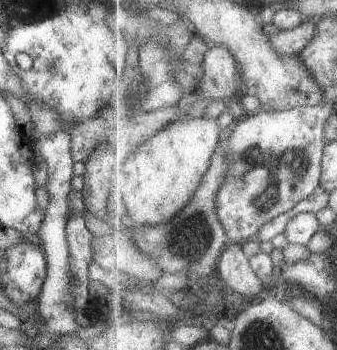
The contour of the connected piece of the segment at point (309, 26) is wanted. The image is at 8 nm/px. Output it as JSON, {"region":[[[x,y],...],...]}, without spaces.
{"region":[[[316,20],[304,21],[299,27],[280,30],[271,37],[272,44],[281,56],[299,56],[318,33]]]}

